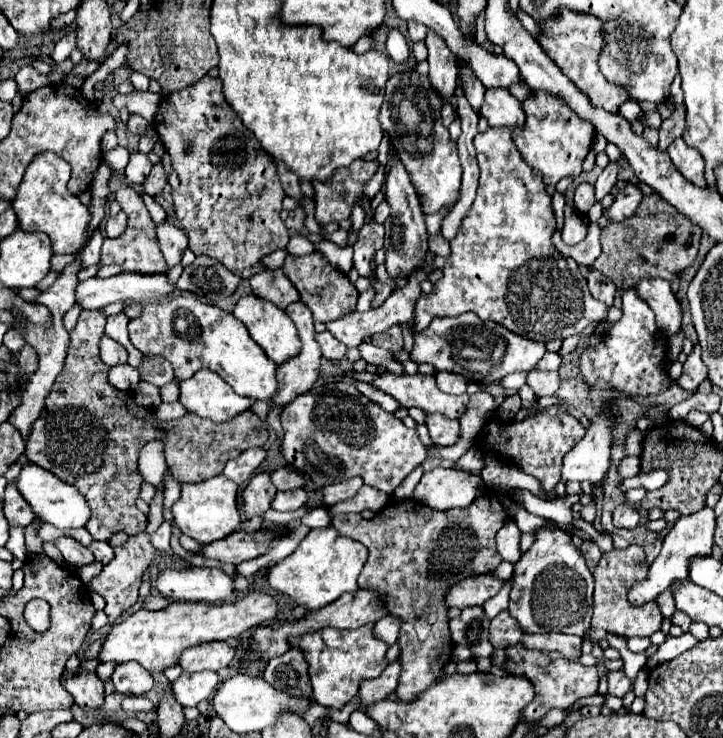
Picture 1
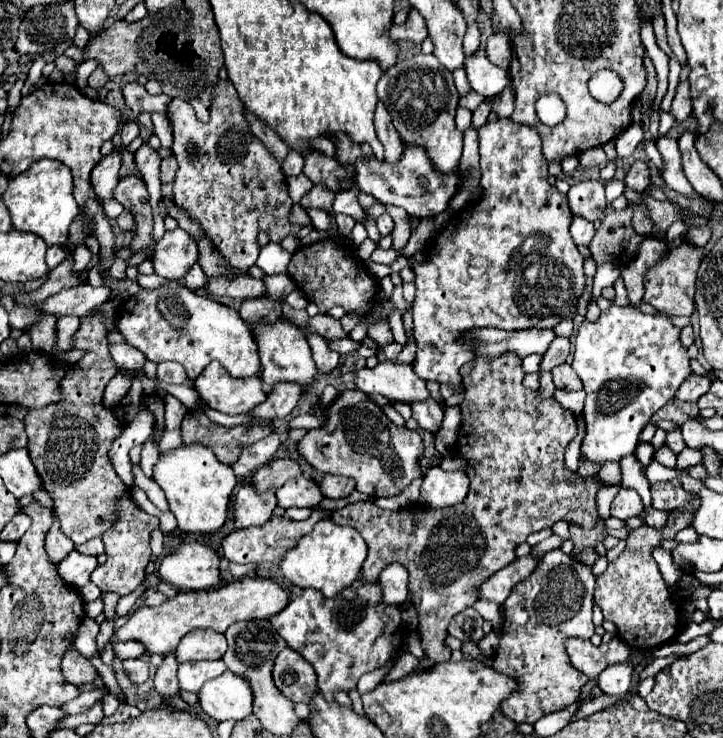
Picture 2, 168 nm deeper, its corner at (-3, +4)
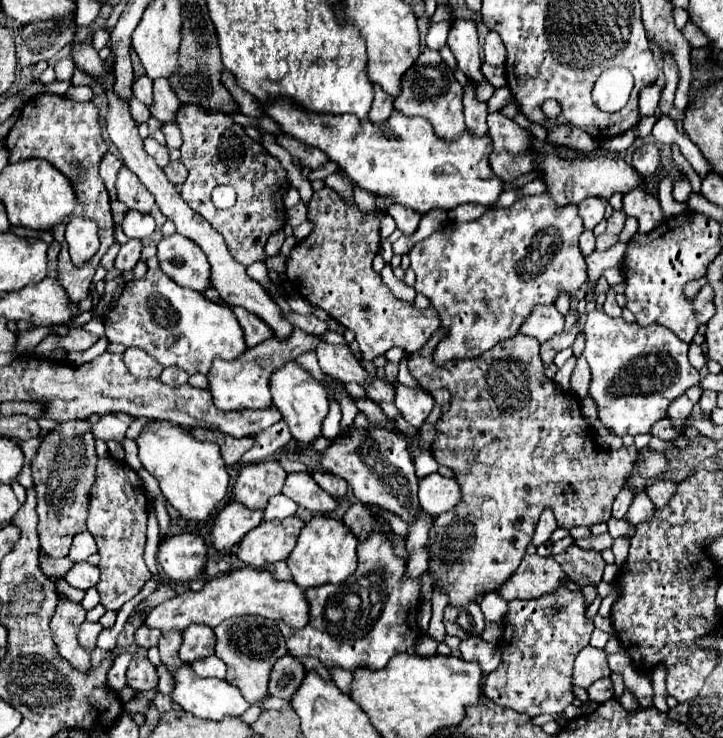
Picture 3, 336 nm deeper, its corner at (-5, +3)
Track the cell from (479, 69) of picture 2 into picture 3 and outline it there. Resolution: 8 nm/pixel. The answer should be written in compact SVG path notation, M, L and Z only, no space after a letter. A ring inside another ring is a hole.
M457 19L455 25L449 29L447 45L453 51L459 69L473 81L483 83L485 77L481 73L481 61L479 61L479 41L477 41L477 27L469 19Z

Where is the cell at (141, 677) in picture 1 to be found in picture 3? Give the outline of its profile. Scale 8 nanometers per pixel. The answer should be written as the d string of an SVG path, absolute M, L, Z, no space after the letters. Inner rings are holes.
M133 659L127 669L127 685L135 691L149 691L157 689L157 669L149 659Z

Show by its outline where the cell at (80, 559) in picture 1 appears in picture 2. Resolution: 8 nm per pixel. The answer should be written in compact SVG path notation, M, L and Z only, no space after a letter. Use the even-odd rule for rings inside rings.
M77 550L69 552L63 562L59 564L59 574L63 576L63 580L67 580L71 586L85 586L89 582L91 572L97 568L97 558L95 556L85 556Z

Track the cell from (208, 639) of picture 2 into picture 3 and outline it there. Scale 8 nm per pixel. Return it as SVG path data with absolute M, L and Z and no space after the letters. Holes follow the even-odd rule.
M191 625L183 631L183 645L179 649L179 657L183 663L193 663L195 659L203 659L215 653L215 635L207 625Z

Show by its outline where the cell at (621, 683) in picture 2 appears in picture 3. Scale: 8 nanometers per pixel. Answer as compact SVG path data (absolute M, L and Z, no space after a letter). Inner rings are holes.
M599 679L595 681L591 687L587 687L587 695L591 701L595 703L603 703L607 699L613 697L613 685L611 685L611 679Z

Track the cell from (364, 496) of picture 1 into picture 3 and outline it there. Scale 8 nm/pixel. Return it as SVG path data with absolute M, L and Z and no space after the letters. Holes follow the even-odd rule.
M299 517L263 521L243 537L237 557L251 567L267 567L277 561L285 561L291 555L303 525L305 523Z

